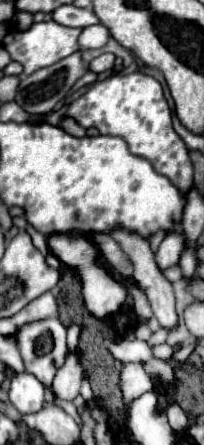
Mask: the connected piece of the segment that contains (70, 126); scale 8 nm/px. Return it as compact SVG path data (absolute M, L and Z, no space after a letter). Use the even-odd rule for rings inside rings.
M63 115L63 117L61 117L61 127L63 127L67 133L75 135L75 137L83 137L83 135L85 135L85 129L79 127L79 123L75 123L75 119L71 119L69 115Z

